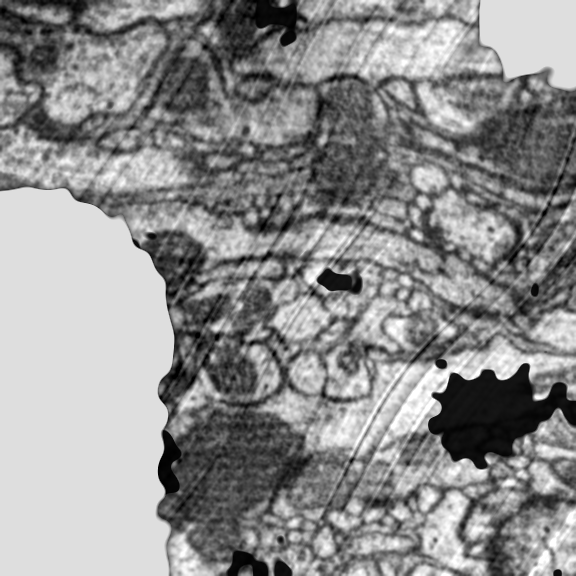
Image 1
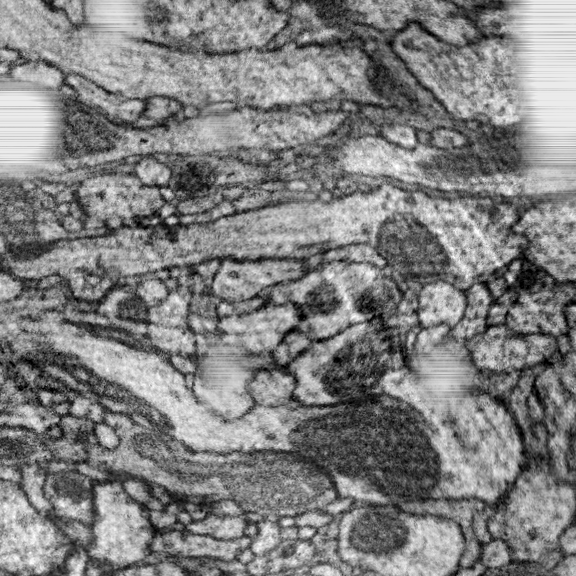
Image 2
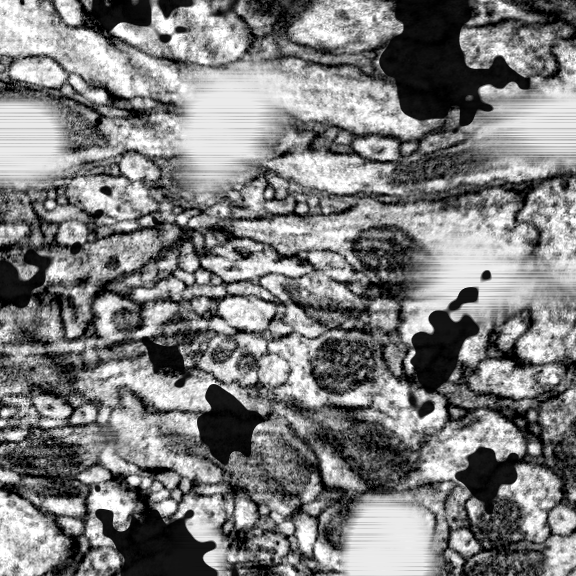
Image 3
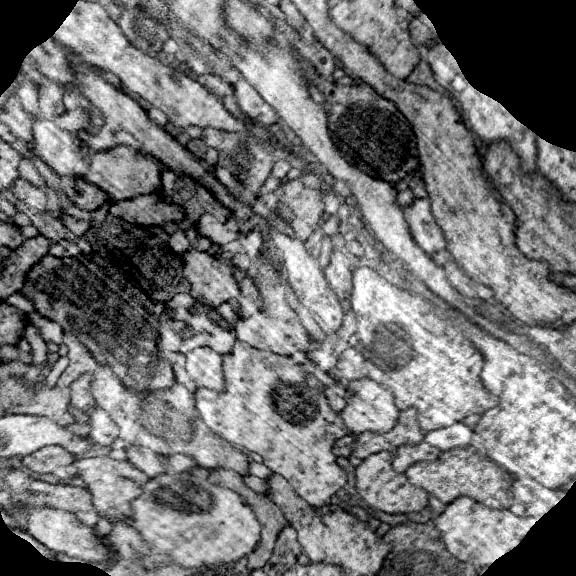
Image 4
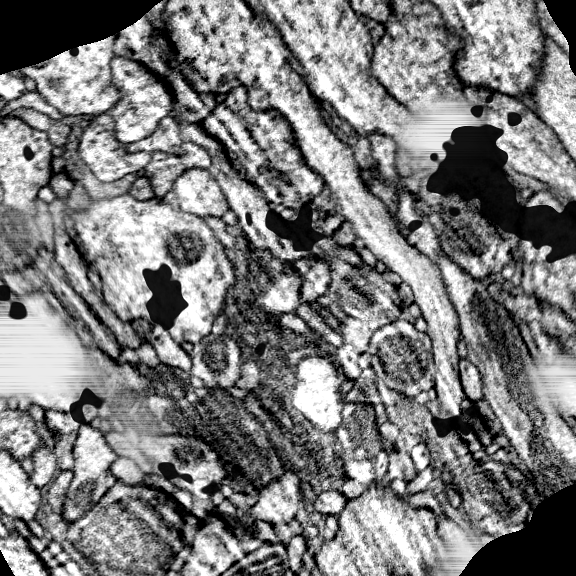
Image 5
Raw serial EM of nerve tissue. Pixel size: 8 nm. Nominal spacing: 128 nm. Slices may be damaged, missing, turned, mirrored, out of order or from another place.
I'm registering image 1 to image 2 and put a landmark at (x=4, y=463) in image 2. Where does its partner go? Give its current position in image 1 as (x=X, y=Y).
(x=566, y=484)

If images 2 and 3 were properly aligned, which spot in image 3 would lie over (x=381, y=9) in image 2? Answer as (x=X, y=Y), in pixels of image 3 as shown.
(x=373, y=28)

